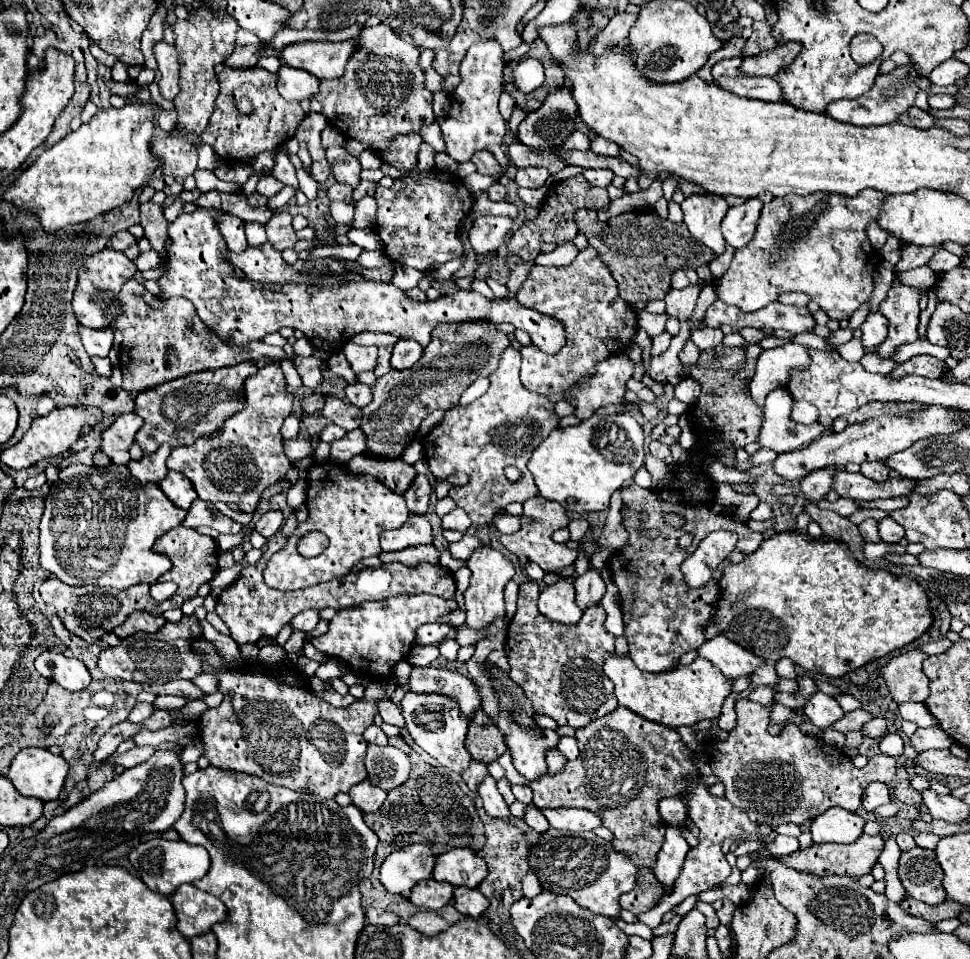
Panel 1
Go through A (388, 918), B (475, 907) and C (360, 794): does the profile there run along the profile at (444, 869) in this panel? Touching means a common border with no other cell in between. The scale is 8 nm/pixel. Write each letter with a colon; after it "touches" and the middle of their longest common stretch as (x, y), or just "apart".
A: apart
B: touches (466, 886)
C: apart

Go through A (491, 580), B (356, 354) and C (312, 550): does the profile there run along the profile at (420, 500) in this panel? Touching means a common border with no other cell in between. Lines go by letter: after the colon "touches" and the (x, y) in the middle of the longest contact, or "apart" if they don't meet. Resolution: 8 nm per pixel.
A: apart
B: apart
C: apart

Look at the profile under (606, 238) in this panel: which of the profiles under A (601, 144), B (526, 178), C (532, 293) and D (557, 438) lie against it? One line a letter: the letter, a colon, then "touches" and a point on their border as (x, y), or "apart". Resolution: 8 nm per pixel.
A: apart
B: apart
C: touches (604, 263)
D: apart

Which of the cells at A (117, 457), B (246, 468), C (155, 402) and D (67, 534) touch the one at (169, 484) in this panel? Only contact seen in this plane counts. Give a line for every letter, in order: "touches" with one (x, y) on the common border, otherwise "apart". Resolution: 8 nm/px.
A: apart
B: touches (188, 479)
C: apart
D: touches (170, 498)

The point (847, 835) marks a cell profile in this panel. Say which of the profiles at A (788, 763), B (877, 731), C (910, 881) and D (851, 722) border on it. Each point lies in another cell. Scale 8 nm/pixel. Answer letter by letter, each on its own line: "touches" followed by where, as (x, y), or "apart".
A: touches (830, 808)
B: apart
C: apart
D: apart

